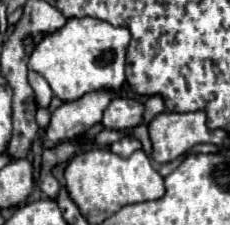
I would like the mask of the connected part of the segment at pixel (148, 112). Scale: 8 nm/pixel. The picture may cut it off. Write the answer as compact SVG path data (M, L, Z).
M151 96L147 102L145 102L145 118L143 118L143 124L149 124L151 118L155 118L157 114L161 114L165 110L165 104L159 96Z

